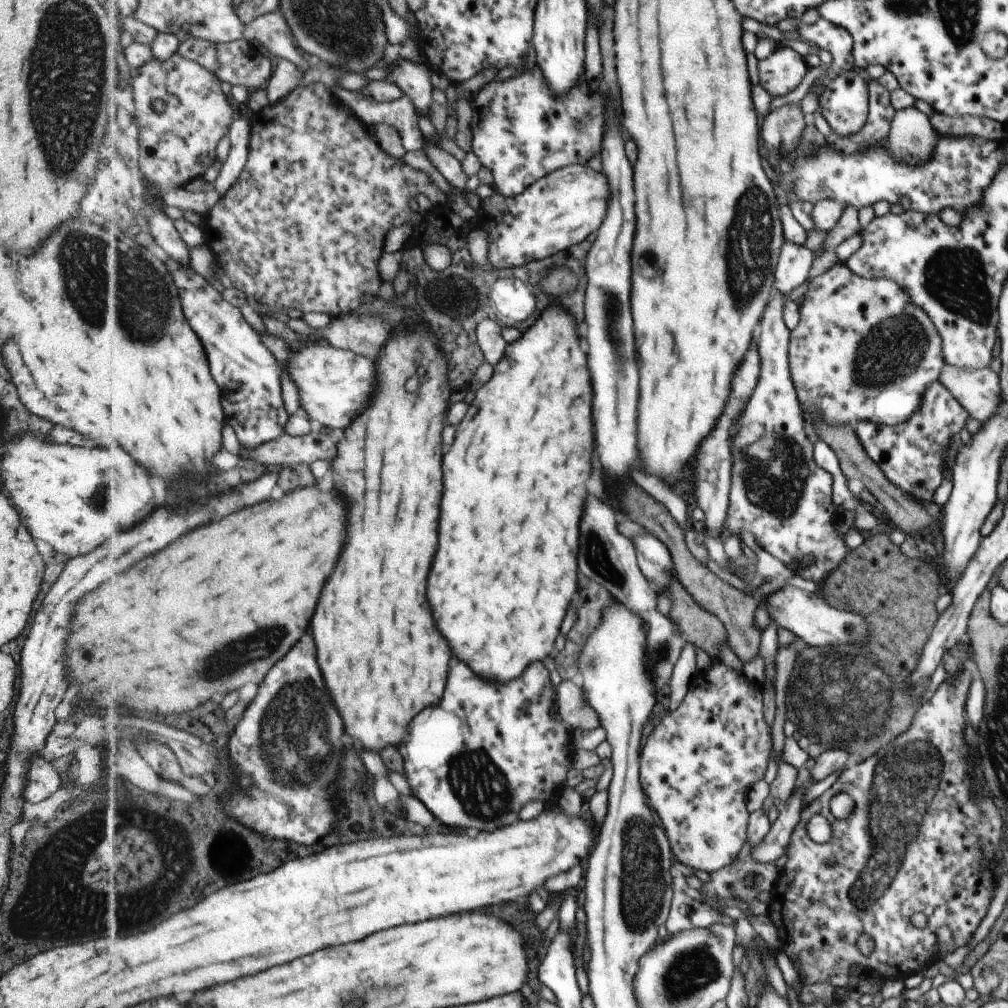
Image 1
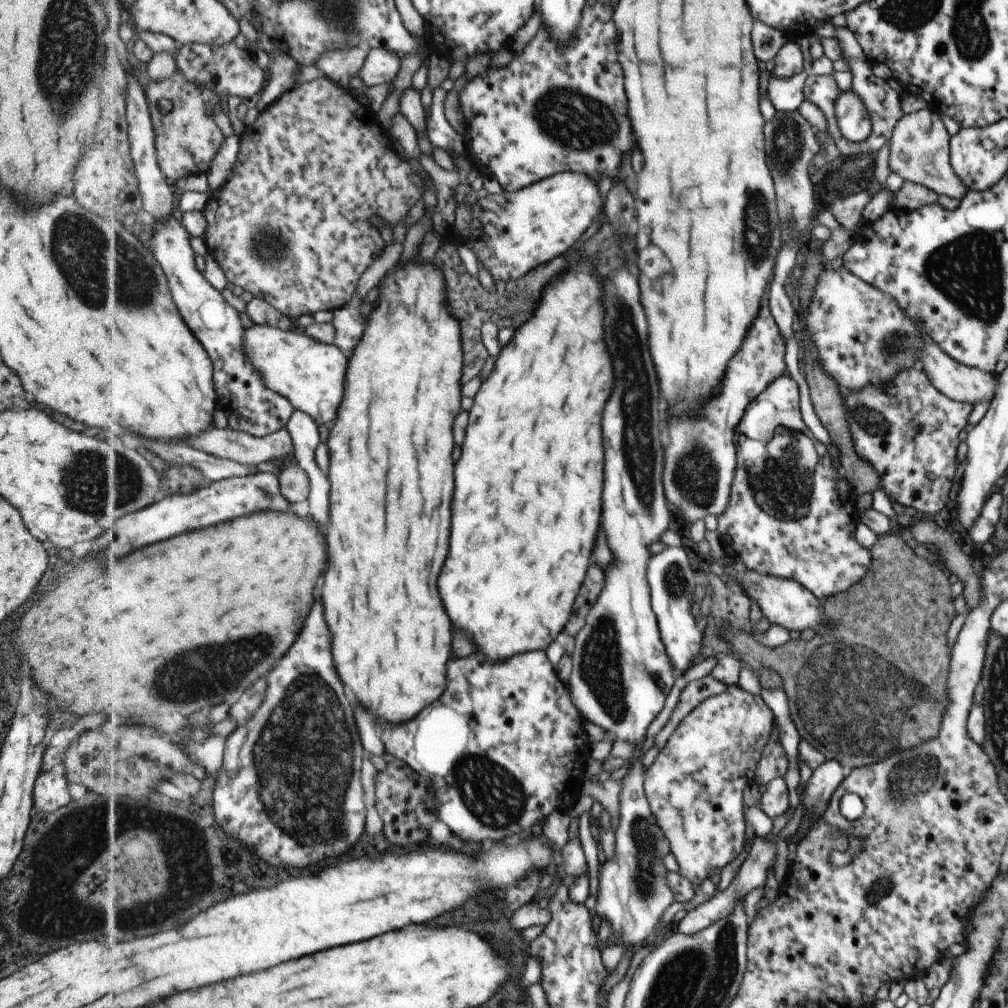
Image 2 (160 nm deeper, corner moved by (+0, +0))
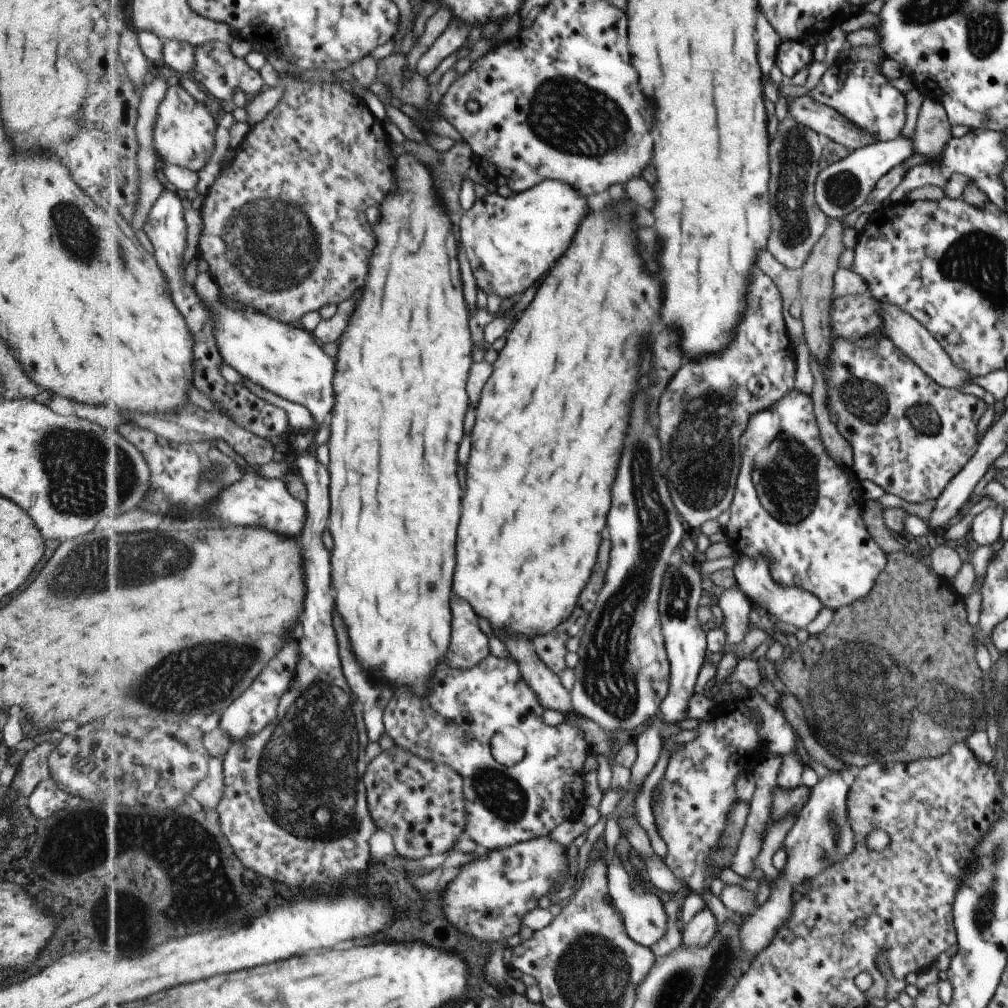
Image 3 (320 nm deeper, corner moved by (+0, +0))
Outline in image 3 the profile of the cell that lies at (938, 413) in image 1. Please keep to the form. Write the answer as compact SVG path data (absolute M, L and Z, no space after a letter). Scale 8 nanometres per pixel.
M881 333L859 337L858 339L846 340L837 338L835 335L831 337L830 350L824 367L822 368L822 376L826 383L826 408L828 413L833 413L836 416L834 426L837 428L841 437L849 444L852 451L852 469L855 472L856 479L860 482L868 480L875 483L879 488L883 489L885 493L895 495L897 498L907 503L923 503L927 500L934 502L945 491L950 481L966 465L968 461L975 456L975 424L981 418L983 410L985 410L985 403L978 397L960 392L959 389L942 388L935 381L931 380L926 373L923 373L913 361L910 360L901 350L889 341Z

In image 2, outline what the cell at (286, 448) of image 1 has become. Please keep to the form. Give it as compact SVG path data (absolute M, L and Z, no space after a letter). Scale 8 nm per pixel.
M230 427L225 429L209 428L207 432L201 432L201 434L197 434L197 436L189 436L187 440L182 440L182 442L205 453L235 460L235 462L239 464L247 464L247 466L256 466L262 462L283 459L284 457L289 456L290 453L294 454L295 446L287 427L265 437L255 437L244 431L233 430Z

